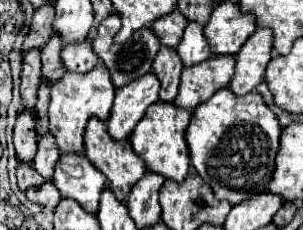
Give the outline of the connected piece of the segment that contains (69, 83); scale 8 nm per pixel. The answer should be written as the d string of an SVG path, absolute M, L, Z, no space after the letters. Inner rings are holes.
M98 64L88 74L64 74L60 82L52 86L50 104L48 104L48 128L50 134L56 138L56 146L62 154L80 154L84 150L84 130L90 118L100 118L102 122L108 120L110 108L114 102L114 86L108 76L108 70Z

